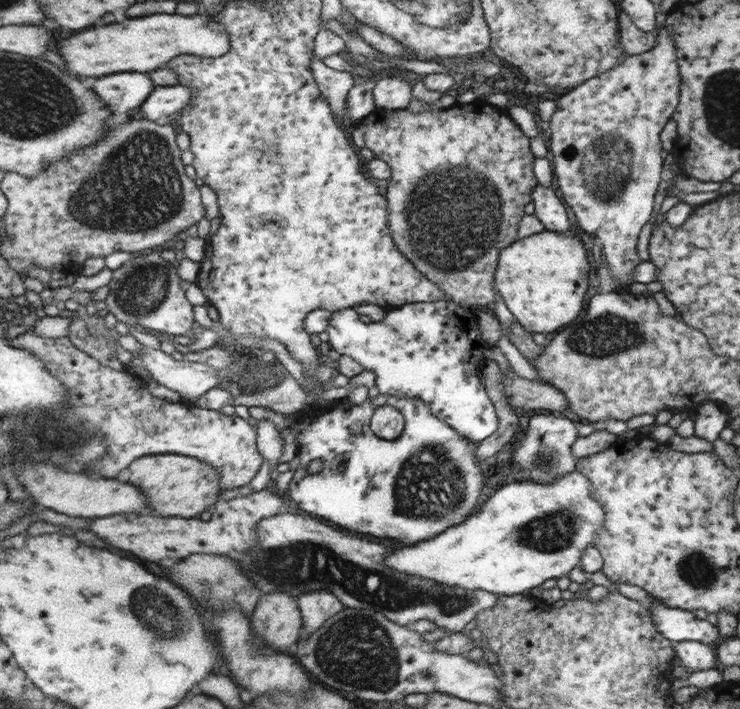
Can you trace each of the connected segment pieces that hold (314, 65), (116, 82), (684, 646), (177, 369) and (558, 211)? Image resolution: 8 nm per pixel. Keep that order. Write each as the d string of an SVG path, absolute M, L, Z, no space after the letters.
M314 54L310 58L308 68L310 68L313 80L316 82L319 92L324 99L329 102L329 108L343 126L351 127L350 118L344 116L346 108L347 91L354 85L354 80L350 73L346 71L335 71L323 65L321 59Z
M120 72L96 79L91 90L103 99L112 116L123 119L130 110L141 107L156 87L150 73Z
M679 641L674 643L672 648L676 651L682 666L690 672L715 668L717 656L715 656L714 645L695 641Z
M144 344L142 349L141 355L133 357L127 368L143 367L156 382L181 394L183 401L194 403L219 382L216 370L208 364L191 362L186 358L175 360L160 349Z
M537 186L533 191L533 206L535 207L534 216L541 222L545 231L563 233L569 226L565 208L561 200L553 194L551 188Z

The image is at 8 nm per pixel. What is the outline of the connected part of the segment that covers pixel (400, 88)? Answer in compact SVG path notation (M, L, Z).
M376 77L372 85L372 99L379 109L403 109L412 99L411 83L399 77Z

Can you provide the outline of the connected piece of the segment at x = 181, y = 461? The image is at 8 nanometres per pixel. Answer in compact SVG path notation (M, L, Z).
M148 455L132 464L131 482L143 490L155 512L161 516L195 518L217 500L219 475L212 466L182 455Z

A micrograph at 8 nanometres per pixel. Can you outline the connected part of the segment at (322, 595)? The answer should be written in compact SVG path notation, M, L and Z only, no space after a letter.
M311 591L297 596L300 615L303 617L303 627L300 637L311 635L313 631L321 627L329 618L343 610L345 607L340 600L327 591Z

